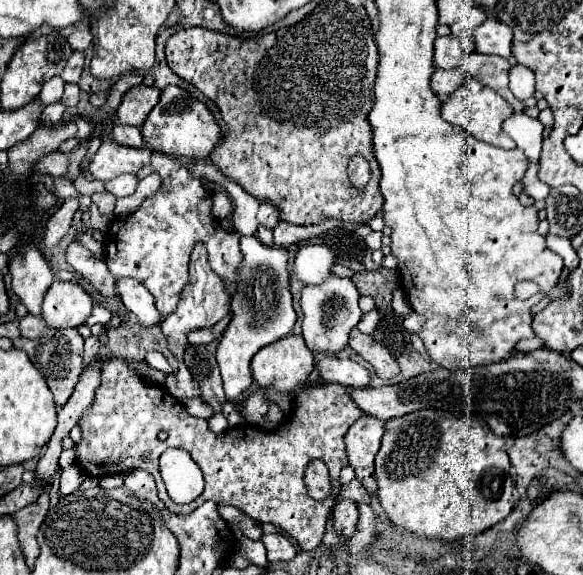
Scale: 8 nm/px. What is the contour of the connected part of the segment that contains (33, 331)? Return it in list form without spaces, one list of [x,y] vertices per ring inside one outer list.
[[[25,315],[19,323],[19,331],[23,337],[29,337],[29,339],[35,339],[39,337],[41,329],[45,329],[45,321],[41,317],[35,317],[35,315]]]

